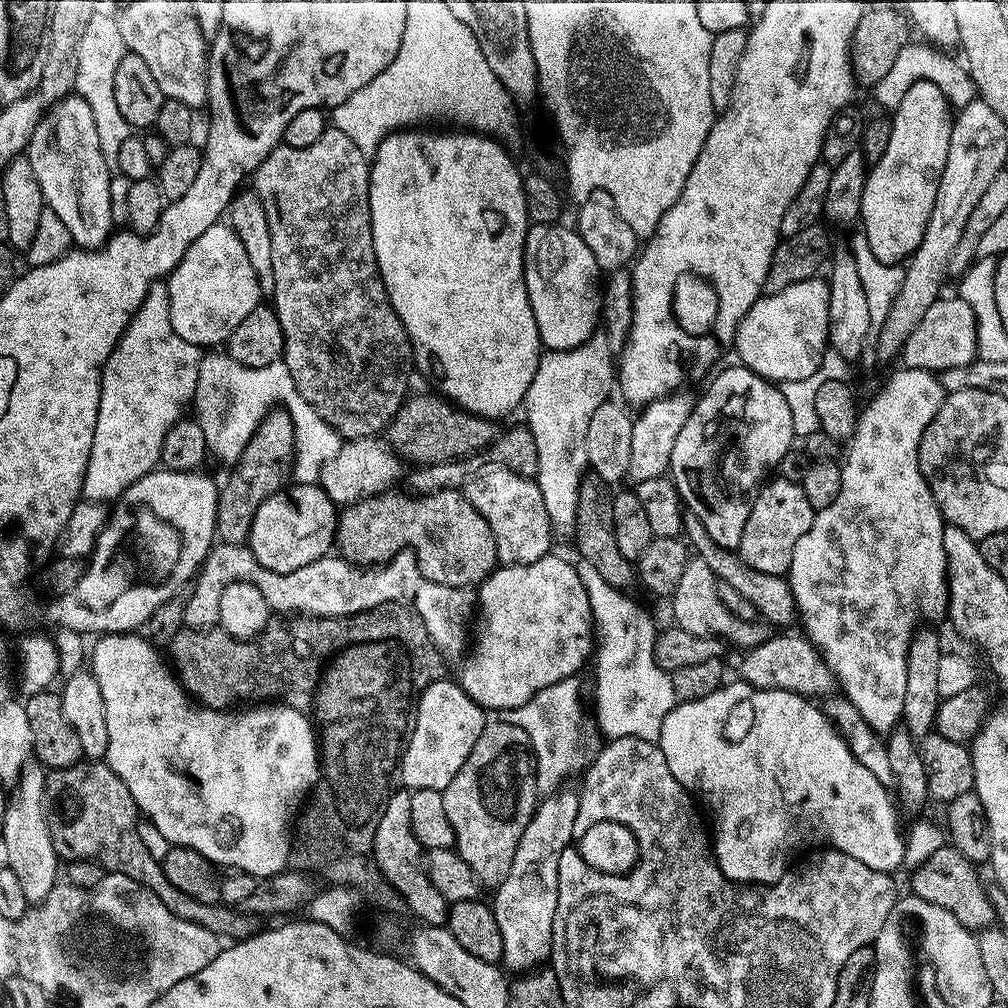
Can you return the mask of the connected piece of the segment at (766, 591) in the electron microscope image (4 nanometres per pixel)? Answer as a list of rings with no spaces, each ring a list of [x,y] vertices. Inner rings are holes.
[[[686,514],[681,531],[697,559],[709,566],[710,572],[715,574],[717,581],[724,581],[731,585],[742,598],[754,606],[763,621],[773,627],[780,626],[776,628],[788,628],[791,627],[788,625],[797,621],[796,603],[785,577],[765,574],[760,570],[754,570],[753,567],[747,567],[744,560],[733,549],[730,551],[719,546],[716,542],[717,537],[706,530],[706,526],[702,525],[702,520],[697,516]]]

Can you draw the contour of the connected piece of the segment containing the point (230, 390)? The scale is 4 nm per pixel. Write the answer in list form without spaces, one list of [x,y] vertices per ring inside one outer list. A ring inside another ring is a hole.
[[[204,354],[200,357],[198,386],[194,397],[194,409],[196,408],[194,416],[195,419],[200,421],[202,430],[208,434],[208,450],[213,457],[217,456],[218,459],[225,460],[228,466],[235,465],[236,461],[240,459],[242,450],[246,450],[250,438],[258,430],[258,426],[266,419],[269,412],[277,407],[278,402],[283,405],[292,418],[292,429],[296,431],[297,453],[328,452],[326,454],[335,454],[339,451],[342,445],[340,433],[335,432],[316,413],[314,406],[310,406],[310,402],[306,402],[306,398],[302,398],[302,394],[298,394],[298,386],[294,386],[294,378],[290,378],[290,370],[286,370],[283,359],[270,362],[270,366],[254,366],[251,368],[234,362],[227,354],[208,355],[212,354]]]

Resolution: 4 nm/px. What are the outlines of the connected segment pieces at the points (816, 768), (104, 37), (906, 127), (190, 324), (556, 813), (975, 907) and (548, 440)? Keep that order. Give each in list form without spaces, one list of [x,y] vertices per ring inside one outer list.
[[[743,682],[736,684],[725,683],[713,693],[706,694],[705,697],[697,700],[686,700],[677,703],[665,716],[662,722],[660,739],[658,741],[662,754],[666,758],[666,766],[670,766],[670,774],[678,778],[678,782],[689,793],[698,795],[704,799],[703,807],[712,811],[710,816],[710,847],[714,853],[714,859],[720,865],[722,874],[727,880],[735,882],[740,886],[771,886],[779,882],[782,875],[780,859],[784,856],[784,848],[796,848],[800,844],[800,824],[808,828],[812,824],[812,812],[820,819],[820,824],[824,827],[824,832],[828,835],[827,843],[840,852],[850,854],[850,858],[858,858],[870,870],[878,870],[889,874],[895,873],[895,868],[904,864],[905,833],[901,830],[897,805],[894,803],[894,796],[891,791],[874,778],[870,771],[862,766],[851,753],[850,746],[847,745],[843,736],[836,733],[836,727],[824,717],[823,711],[816,708],[811,699],[805,698],[796,692],[784,691],[782,689],[756,689],[752,685]]]
[[[100,10],[91,14],[85,33],[79,42],[78,75],[75,79],[75,93],[88,102],[94,115],[98,144],[101,147],[103,160],[110,170],[117,169],[118,151],[128,136],[132,134],[131,125],[118,111],[118,104],[114,97],[114,75],[118,62],[127,55],[122,32],[118,27],[118,18]]]
[[[930,81],[912,84],[893,111],[890,141],[884,156],[867,171],[859,215],[869,255],[888,267],[903,263],[922,240],[949,156],[953,119],[942,90]]]
[[[227,223],[210,226],[186,250],[178,266],[166,278],[170,298],[170,326],[186,342],[208,350],[211,344],[223,345],[228,335],[262,302],[260,279],[250,266],[250,254]]]
[[[562,791],[537,803],[536,813],[518,842],[510,874],[506,874],[501,884],[495,885],[496,897],[490,900],[498,930],[502,930],[503,967],[513,968],[516,974],[543,965],[553,951],[552,923],[557,918],[559,864],[564,849],[573,843],[572,831],[578,818],[580,798],[579,791]]]
[[[945,846],[934,850],[930,858],[926,858],[917,868],[911,869],[910,892],[911,895],[950,911],[966,928],[971,930],[991,928],[997,923],[998,913],[989,889],[984,889],[984,884],[976,872],[979,872],[977,865],[970,863],[957,848]]]
[[[597,334],[582,342],[582,346],[574,346],[572,350],[545,351],[541,355],[534,378],[524,396],[522,412],[528,415],[526,426],[534,434],[534,446],[538,446],[538,470],[534,479],[540,485],[542,502],[546,502],[546,514],[557,533],[571,533],[576,527],[580,487],[585,479],[584,470],[586,472],[589,467],[586,450],[587,427],[594,410],[609,399],[608,391],[611,388],[613,391],[614,349],[608,344],[607,336]]]

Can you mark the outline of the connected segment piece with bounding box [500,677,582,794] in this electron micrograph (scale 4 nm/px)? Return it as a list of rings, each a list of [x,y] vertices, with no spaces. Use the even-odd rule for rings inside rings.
[[[568,677],[560,683],[532,696],[530,702],[518,708],[503,709],[500,718],[511,725],[522,726],[530,738],[534,763],[536,765],[536,787],[542,794],[553,793],[582,758],[580,752],[580,728],[582,726],[582,706],[579,700],[575,677]]]

